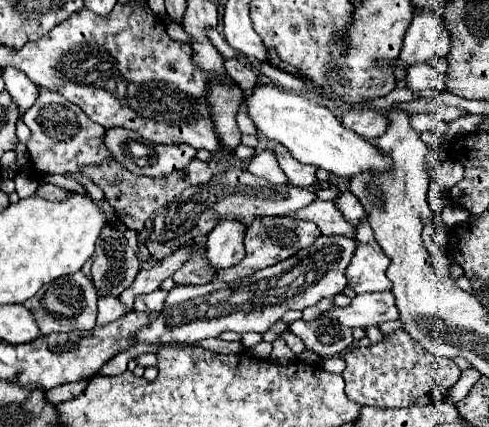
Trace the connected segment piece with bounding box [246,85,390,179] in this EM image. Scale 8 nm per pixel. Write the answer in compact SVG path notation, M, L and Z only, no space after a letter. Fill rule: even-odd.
M260 85L246 97L246 113L260 133L264 133L270 141L284 145L298 161L316 165L338 177L350 179L352 175L368 169L386 171L390 167L390 159L386 159L386 155L376 151L370 141L342 127L328 107L300 97L294 91L286 93L274 85Z

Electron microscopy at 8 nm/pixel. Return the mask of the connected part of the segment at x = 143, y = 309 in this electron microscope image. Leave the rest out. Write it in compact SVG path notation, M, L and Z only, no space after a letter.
M152 291L148 295L140 295L136 301L134 301L134 309L138 313L156 313L156 311L162 311L164 307L164 297L166 293L164 291Z

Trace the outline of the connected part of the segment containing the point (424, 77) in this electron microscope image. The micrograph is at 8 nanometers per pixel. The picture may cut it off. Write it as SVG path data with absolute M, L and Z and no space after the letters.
M418 63L414 67L408 67L406 69L406 87L414 93L420 93L420 91L426 91L426 89L436 89L436 91L442 91L444 89L444 83L446 83L446 77L436 73L436 69L428 63Z

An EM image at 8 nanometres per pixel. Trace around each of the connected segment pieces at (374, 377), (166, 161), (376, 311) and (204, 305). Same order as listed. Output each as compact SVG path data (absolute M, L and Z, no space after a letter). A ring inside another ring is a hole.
M398 329L384 335L382 341L368 347L354 347L344 355L346 369L346 395L358 405L374 407L412 407L426 403L442 403L448 399L450 389L460 379L460 369L450 359L430 355L420 343L414 343L406 331Z
M106 129L106 139L104 139L106 149L110 151L110 155L114 155L116 161L120 161L122 165L126 165L132 173L136 175L148 175L148 177L162 177L168 175L176 169L184 169L186 163L196 155L194 147L186 147L186 145L160 145L160 143L150 143L150 145L142 145L140 143L140 135L134 135L134 131L126 131L126 129Z
M390 291L382 293L360 293L352 299L348 307L336 307L326 313L332 319L340 319L346 327L370 327L384 321L398 319L396 299Z
M320 235L310 247L298 251L298 255L292 255L290 259L284 259L272 267L266 267L264 271L256 271L254 275L246 279L238 279L234 283L226 281L212 281L206 285L176 285L168 297L166 297L166 307L164 311L146 327L140 327L138 333L134 333L132 343L134 345L170 345L170 343L196 343L208 337L218 337L222 331L236 331L236 333L246 333L246 331L258 331L264 333L268 331L276 321L282 319L286 311L298 309L304 311L306 307L316 305L324 297L334 297L342 293L346 287L346 277L344 271L350 263L350 255L354 251L354 241L348 237L338 237L338 235Z

